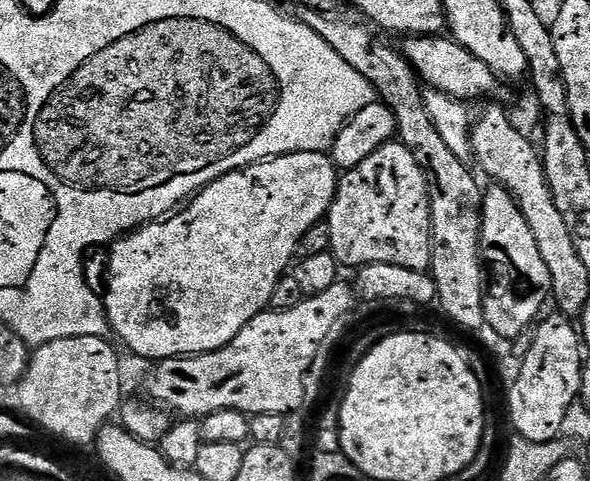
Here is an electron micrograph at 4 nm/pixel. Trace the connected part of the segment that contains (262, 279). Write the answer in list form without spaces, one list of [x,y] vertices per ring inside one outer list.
[[[293,151],[291,155],[276,155],[272,159],[252,163],[248,167],[242,167],[238,171],[212,181],[169,217],[161,221],[143,223],[141,227],[121,236],[109,248],[109,251],[111,250],[110,264],[106,267],[106,291],[104,290],[106,316],[113,334],[115,336],[118,334],[122,338],[123,345],[132,354],[139,355],[142,359],[150,359],[149,361],[180,359],[188,355],[206,355],[209,351],[218,351],[224,345],[228,345],[232,337],[236,337],[236,333],[240,333],[240,329],[244,329],[244,325],[252,321],[252,317],[256,317],[269,308],[272,289],[276,289],[276,281],[280,281],[280,277],[287,274],[288,268],[295,262],[298,246],[304,233],[308,233],[312,225],[323,222],[329,216],[330,206],[338,192],[339,178],[340,172],[335,167],[334,160],[325,151],[312,153]]]

